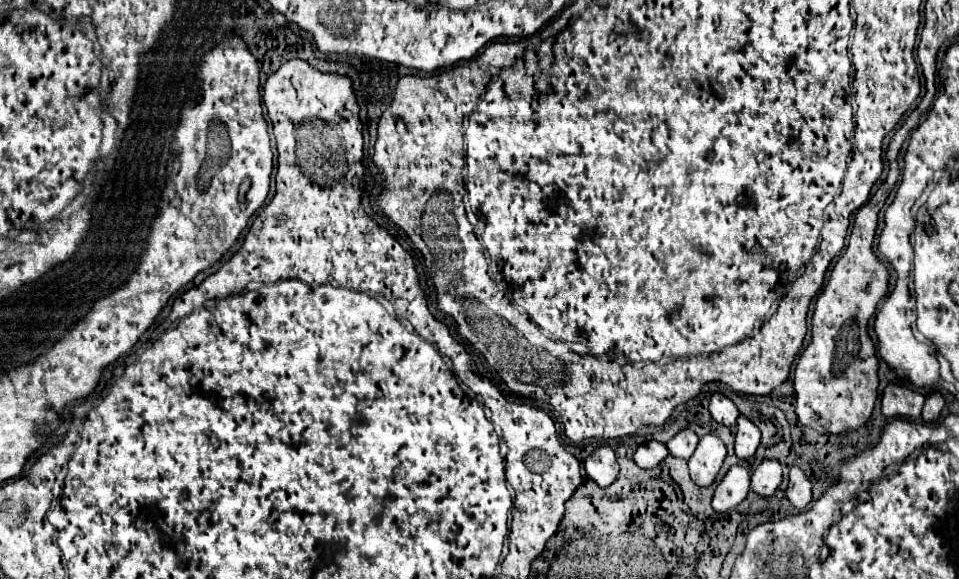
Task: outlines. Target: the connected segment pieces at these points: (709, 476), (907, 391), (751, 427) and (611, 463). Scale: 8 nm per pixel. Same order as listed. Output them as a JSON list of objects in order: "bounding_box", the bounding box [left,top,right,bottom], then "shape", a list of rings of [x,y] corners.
[{"bounding_box":[688,433,726,487],"shape":[[[710,433],[704,435],[700,439],[696,451],[688,459],[688,469],[690,469],[692,481],[700,487],[712,485],[724,463],[724,457],[726,457],[726,445],[722,443],[722,439],[716,435],[710,435]]]},{"bounding_box":[882,383,926,419],"shape":[[[890,383],[882,393],[882,413],[886,417],[916,419],[916,417],[920,417],[924,399],[926,397],[922,393],[918,393],[910,387],[900,387],[898,383]]]},{"bounding_box":[736,415,760,459],"shape":[[[740,415],[738,423],[736,423],[736,455],[738,455],[738,459],[752,457],[756,453],[758,445],[760,445],[760,429],[750,419]]]},{"bounding_box":[584,447,618,487],"shape":[[[598,447],[586,461],[584,461],[588,477],[598,487],[608,487],[618,477],[618,461],[610,447]]]}]

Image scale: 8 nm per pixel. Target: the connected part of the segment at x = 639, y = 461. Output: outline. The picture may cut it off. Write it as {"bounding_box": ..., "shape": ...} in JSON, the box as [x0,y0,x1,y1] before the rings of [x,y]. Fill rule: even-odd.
{"bounding_box":[634,439,668,469],"shape":[[[650,439],[650,441],[642,443],[642,445],[636,449],[634,461],[636,461],[636,465],[642,467],[642,469],[652,469],[652,467],[656,467],[660,461],[664,461],[666,455],[668,455],[666,445],[660,443],[660,441]]]}

